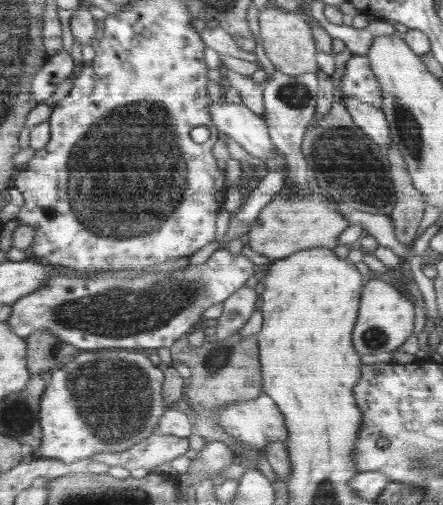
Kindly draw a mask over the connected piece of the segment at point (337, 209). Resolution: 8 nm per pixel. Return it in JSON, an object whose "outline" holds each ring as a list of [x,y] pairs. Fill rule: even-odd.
{"outline":[[[319,189],[309,197],[285,198],[279,196],[269,202],[255,219],[248,232],[249,248],[267,258],[282,259],[303,249],[327,247],[334,249],[338,236],[350,226],[345,209],[337,202],[330,202]]]}

